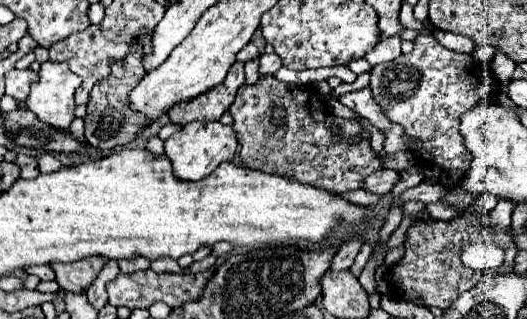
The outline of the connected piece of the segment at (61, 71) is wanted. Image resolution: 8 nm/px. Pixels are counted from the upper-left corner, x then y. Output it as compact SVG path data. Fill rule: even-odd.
M44 62L40 68L40 80L32 84L30 96L26 100L28 110L32 110L42 122L56 126L56 108L76 108L74 92L82 84L66 62Z

